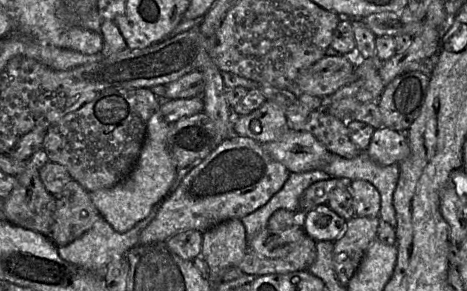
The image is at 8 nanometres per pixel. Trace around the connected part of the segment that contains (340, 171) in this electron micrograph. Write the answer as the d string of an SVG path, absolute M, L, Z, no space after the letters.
M366 151L354 158L343 158L331 153L330 162L323 167L323 172L332 178L347 178L350 181L365 180L373 184L381 196L380 220L396 227L396 212L393 206L393 194L400 176L400 164L383 166L370 158Z

